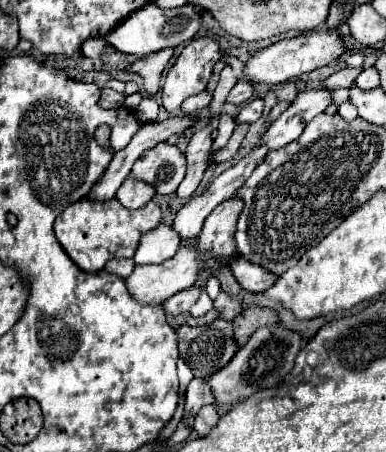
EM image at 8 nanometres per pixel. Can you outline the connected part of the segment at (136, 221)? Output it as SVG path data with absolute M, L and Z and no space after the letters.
M81 199L75 201L71 207L67 207L57 219L55 219L55 237L61 241L61 247L65 253L87 273L97 273L105 267L111 259L123 259L133 257L139 237L155 229L161 223L161 209L155 201L149 201L141 209L125 209L117 199L111 201L91 201Z

